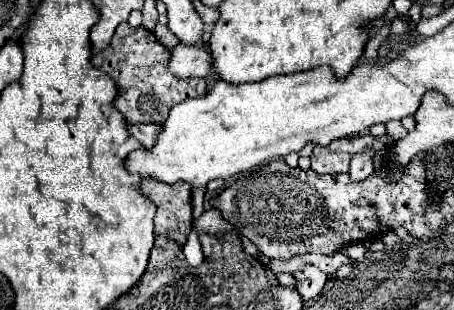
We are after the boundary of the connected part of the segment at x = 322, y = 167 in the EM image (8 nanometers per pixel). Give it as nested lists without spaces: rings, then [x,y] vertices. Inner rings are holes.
[[[316,146],[310,162],[312,170],[318,174],[338,174],[338,172],[348,172],[350,168],[350,154],[336,154],[328,146]]]

